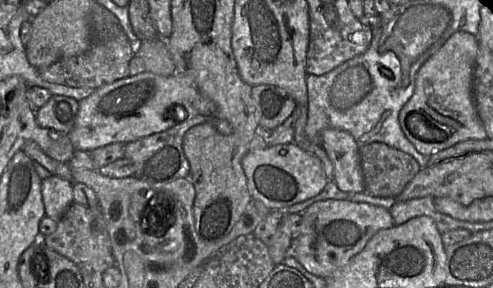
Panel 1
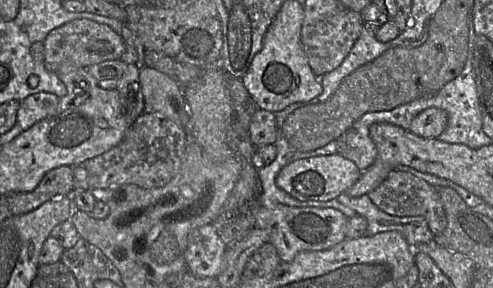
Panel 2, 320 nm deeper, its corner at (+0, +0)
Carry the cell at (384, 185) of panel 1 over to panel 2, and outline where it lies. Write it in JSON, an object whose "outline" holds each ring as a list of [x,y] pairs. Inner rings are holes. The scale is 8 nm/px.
{"outline":[[[392,170],[386,179],[368,194],[370,200],[383,212],[397,217],[424,217],[434,236],[442,234],[447,227],[447,217],[438,190],[409,172]]]}

